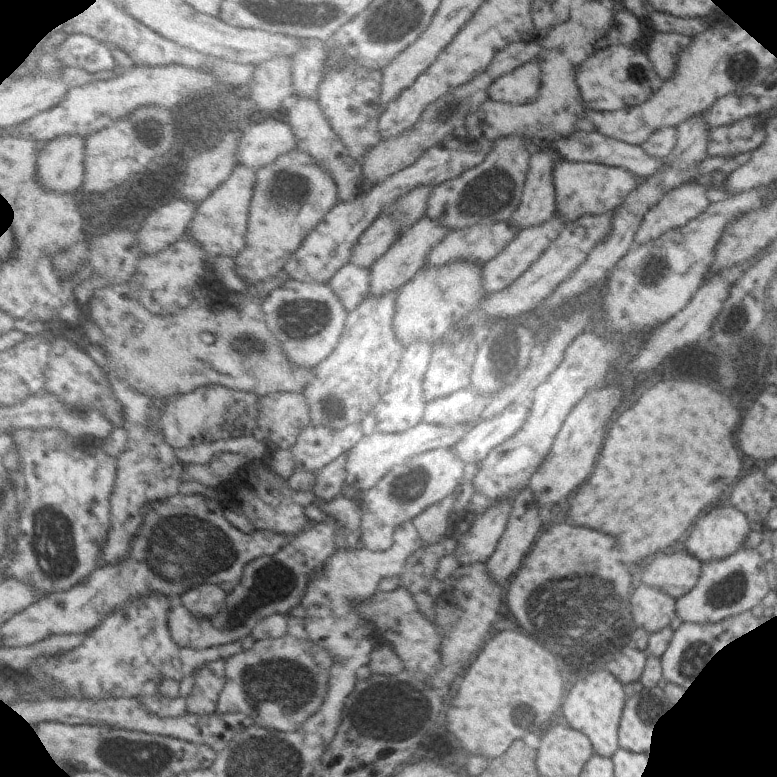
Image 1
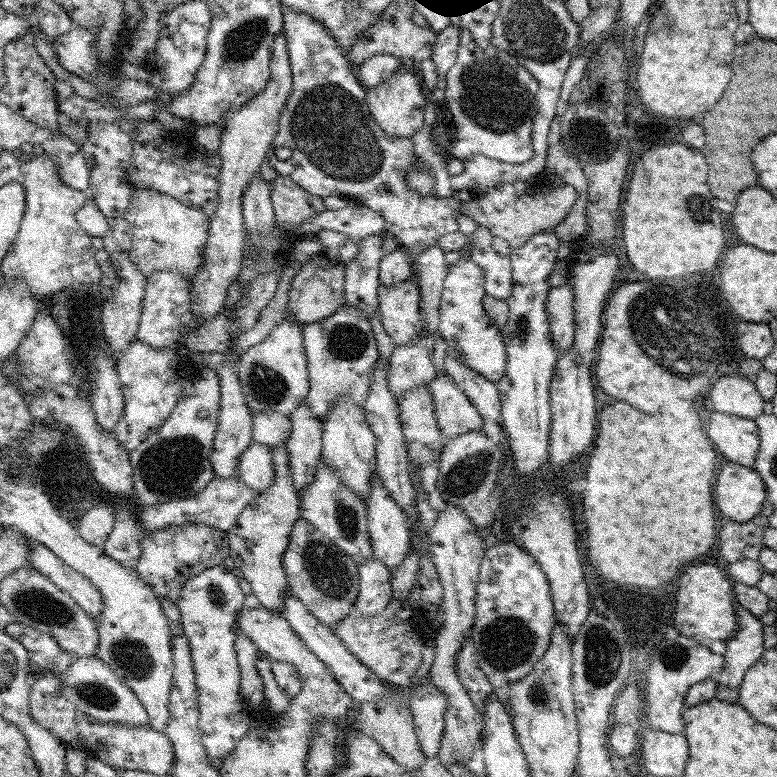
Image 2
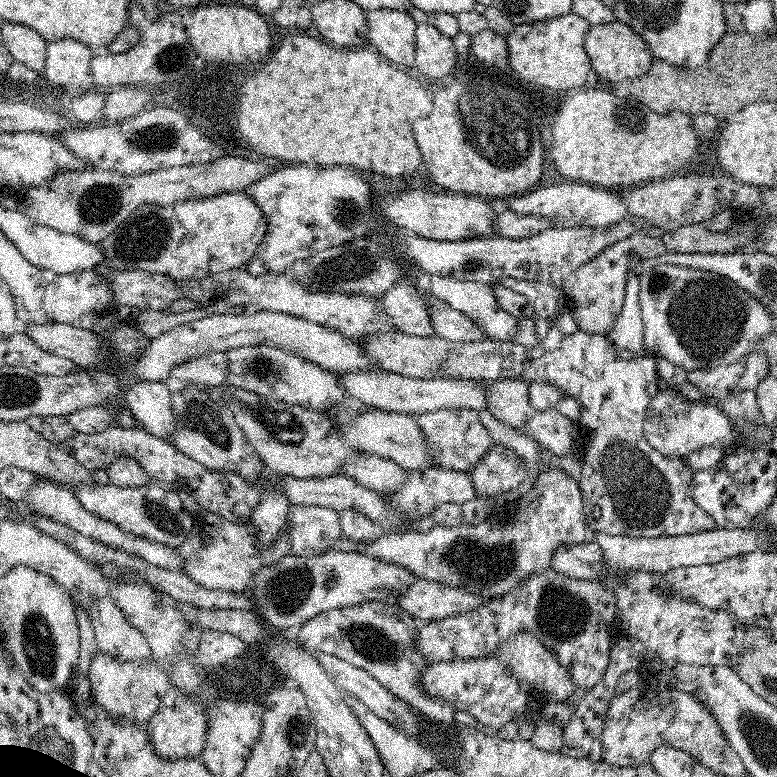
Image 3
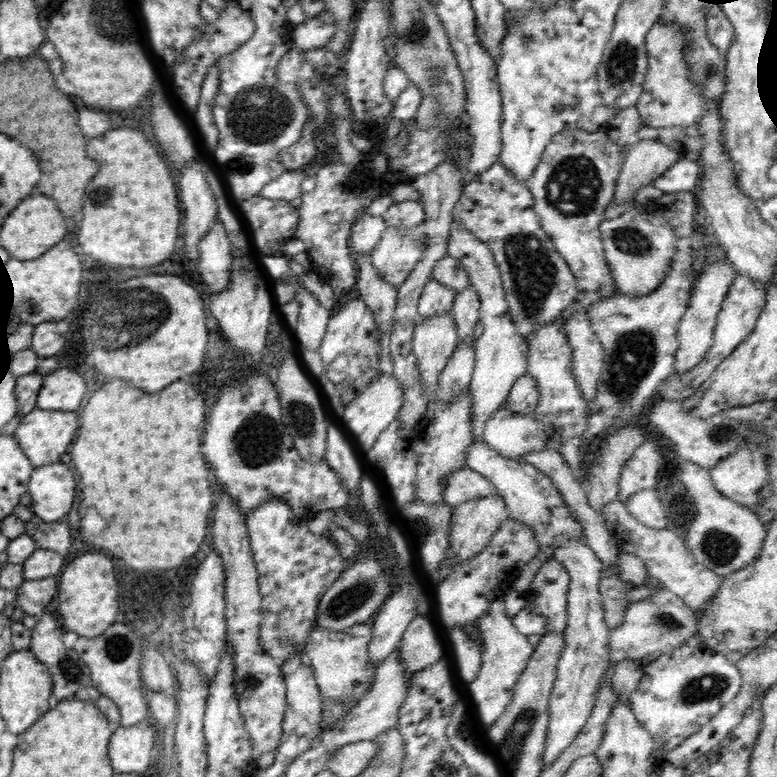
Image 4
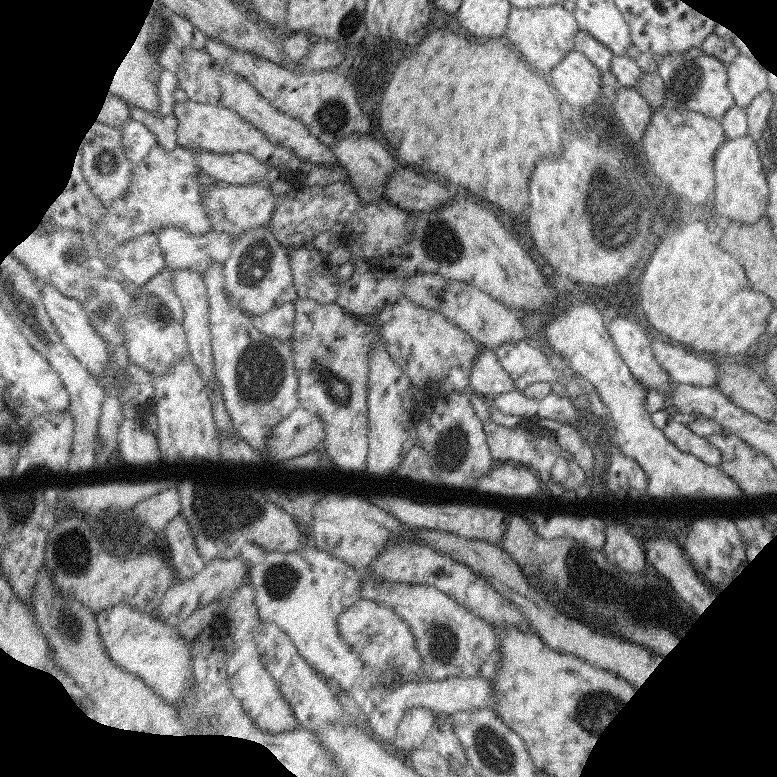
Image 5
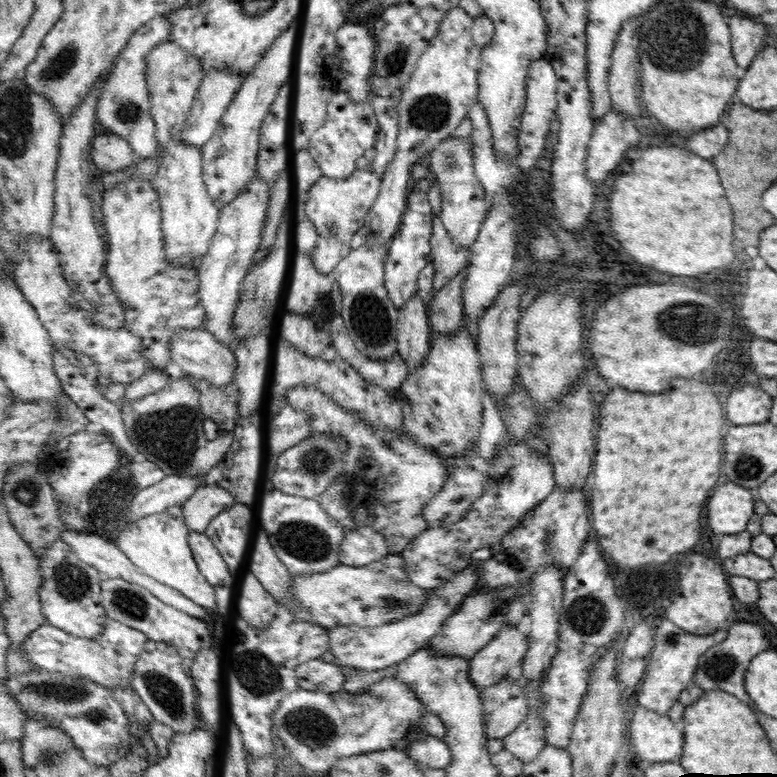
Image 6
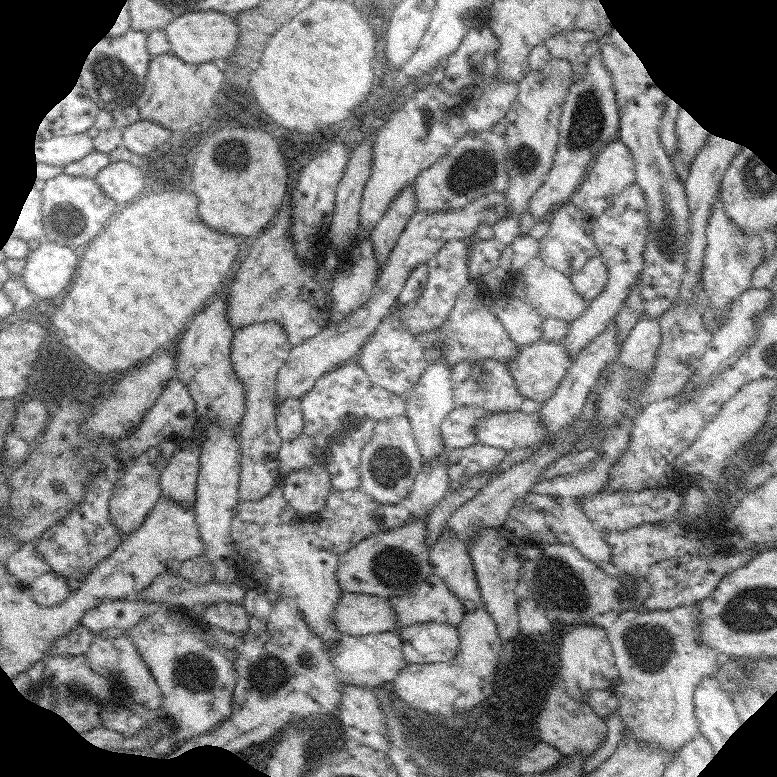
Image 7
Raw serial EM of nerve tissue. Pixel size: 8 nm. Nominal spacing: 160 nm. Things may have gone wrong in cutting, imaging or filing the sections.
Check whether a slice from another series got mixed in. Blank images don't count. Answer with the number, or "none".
none

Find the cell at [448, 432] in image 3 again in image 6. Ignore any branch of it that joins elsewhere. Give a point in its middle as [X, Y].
[328, 253]

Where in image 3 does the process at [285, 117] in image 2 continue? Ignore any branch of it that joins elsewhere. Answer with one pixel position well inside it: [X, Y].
[640, 494]

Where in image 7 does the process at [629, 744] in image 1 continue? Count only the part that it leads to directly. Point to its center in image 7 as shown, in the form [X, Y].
[113, 72]

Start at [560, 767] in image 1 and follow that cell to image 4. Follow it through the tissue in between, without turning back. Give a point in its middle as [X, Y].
[34, 228]

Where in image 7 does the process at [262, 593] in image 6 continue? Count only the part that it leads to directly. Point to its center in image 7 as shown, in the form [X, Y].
[355, 615]

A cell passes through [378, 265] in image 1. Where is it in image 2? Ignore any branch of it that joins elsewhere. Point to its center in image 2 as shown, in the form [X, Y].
[303, 447]

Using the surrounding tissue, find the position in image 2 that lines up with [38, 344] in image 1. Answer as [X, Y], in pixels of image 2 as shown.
[114, 186]

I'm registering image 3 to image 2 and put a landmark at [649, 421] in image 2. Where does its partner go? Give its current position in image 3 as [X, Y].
[402, 126]

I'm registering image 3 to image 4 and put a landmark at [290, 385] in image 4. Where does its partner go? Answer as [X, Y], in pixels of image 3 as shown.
[405, 262]

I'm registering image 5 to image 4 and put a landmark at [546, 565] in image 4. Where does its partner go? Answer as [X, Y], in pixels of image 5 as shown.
[154, 452]

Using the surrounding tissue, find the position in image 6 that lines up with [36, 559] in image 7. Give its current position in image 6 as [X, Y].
[536, 741]

